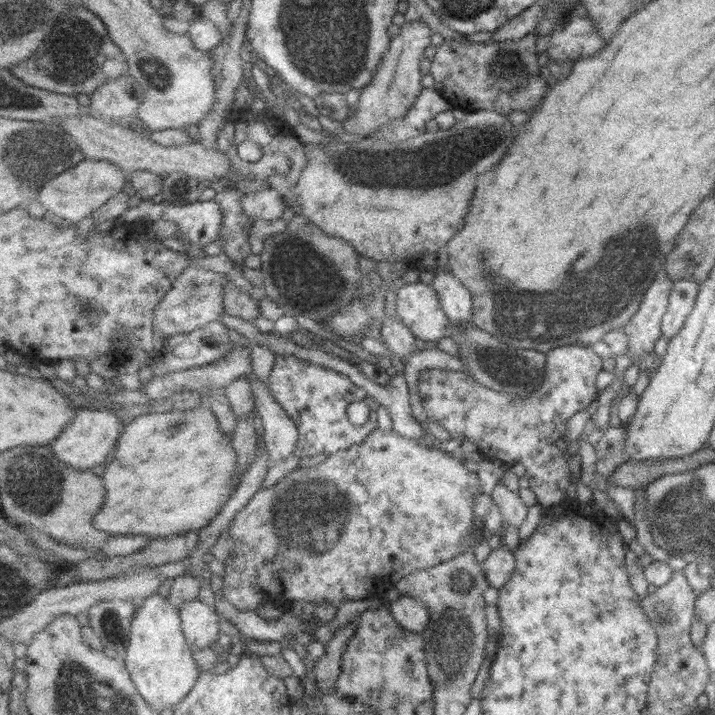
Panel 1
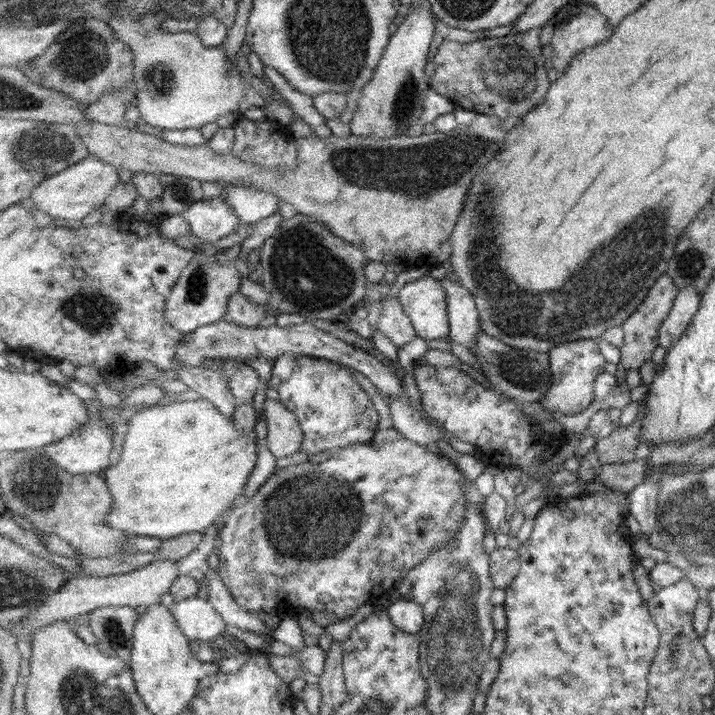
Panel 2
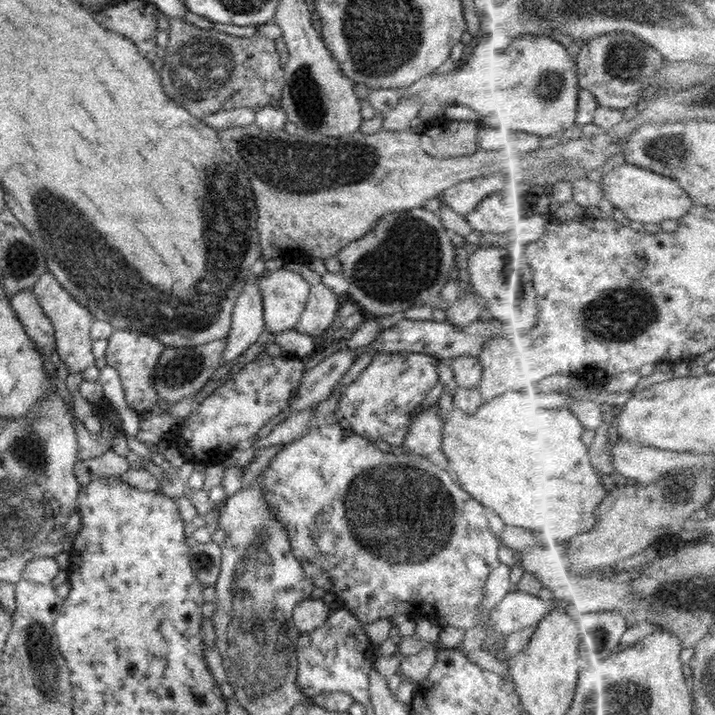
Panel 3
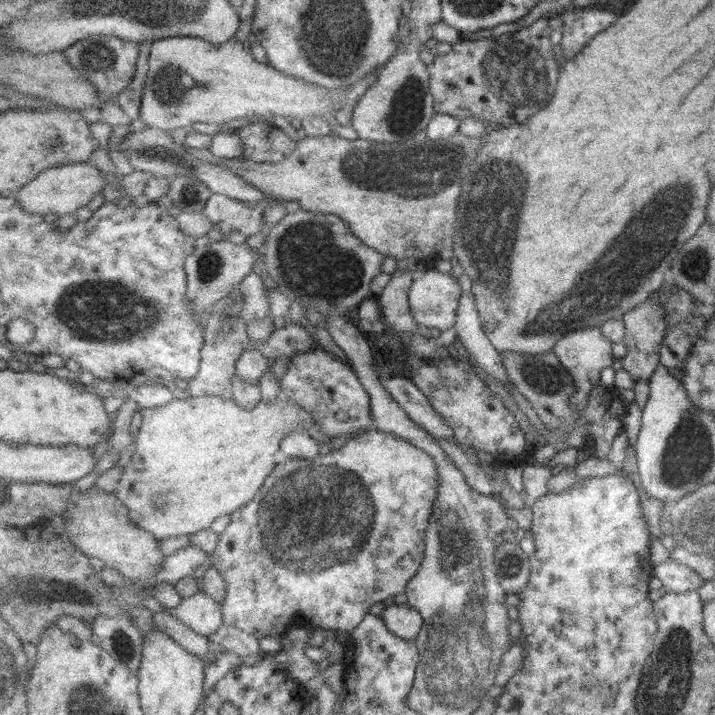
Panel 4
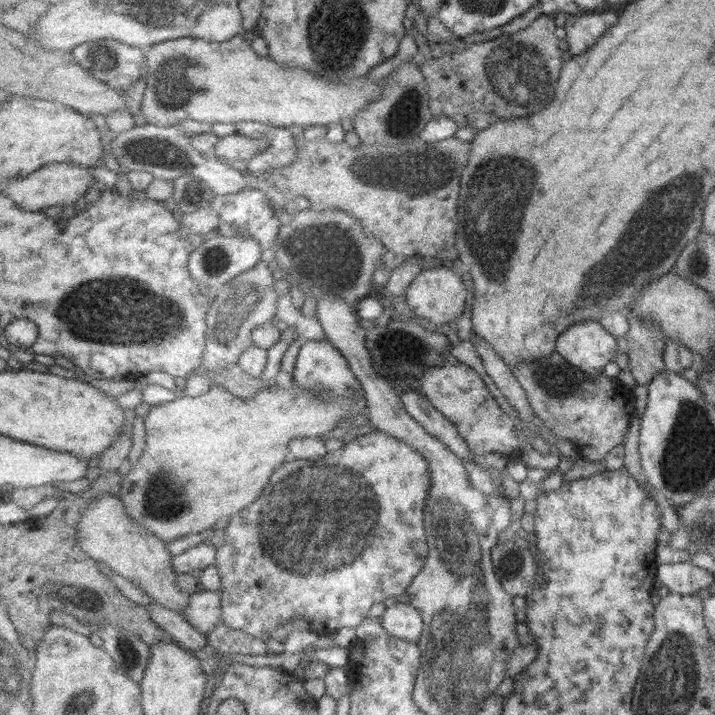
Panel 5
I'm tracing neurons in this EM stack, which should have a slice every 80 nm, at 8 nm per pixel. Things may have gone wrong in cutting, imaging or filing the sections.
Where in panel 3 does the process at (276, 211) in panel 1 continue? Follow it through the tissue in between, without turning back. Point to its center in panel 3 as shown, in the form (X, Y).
(460, 199)

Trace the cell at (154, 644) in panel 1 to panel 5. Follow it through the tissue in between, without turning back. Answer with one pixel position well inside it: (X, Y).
(173, 691)

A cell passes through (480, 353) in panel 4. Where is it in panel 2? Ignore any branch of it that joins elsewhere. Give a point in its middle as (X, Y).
(466, 324)

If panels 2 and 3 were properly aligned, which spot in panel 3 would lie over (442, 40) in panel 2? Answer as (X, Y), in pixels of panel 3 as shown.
(271, 36)

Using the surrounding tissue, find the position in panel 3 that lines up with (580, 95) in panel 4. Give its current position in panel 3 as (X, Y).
(133, 91)

